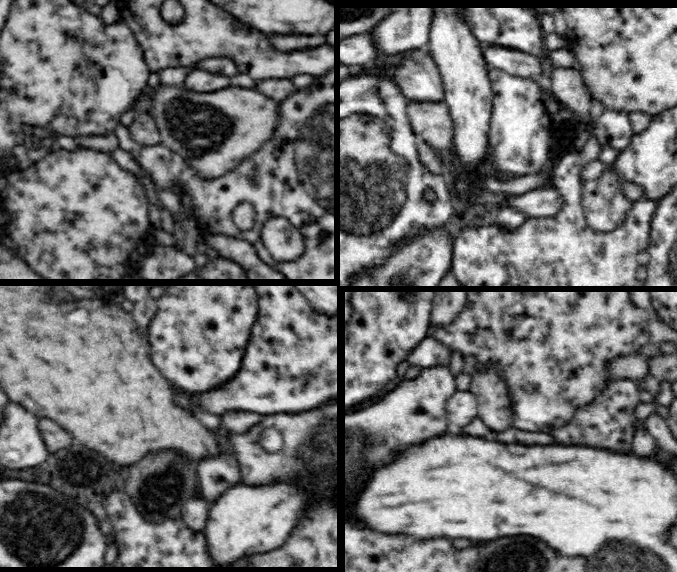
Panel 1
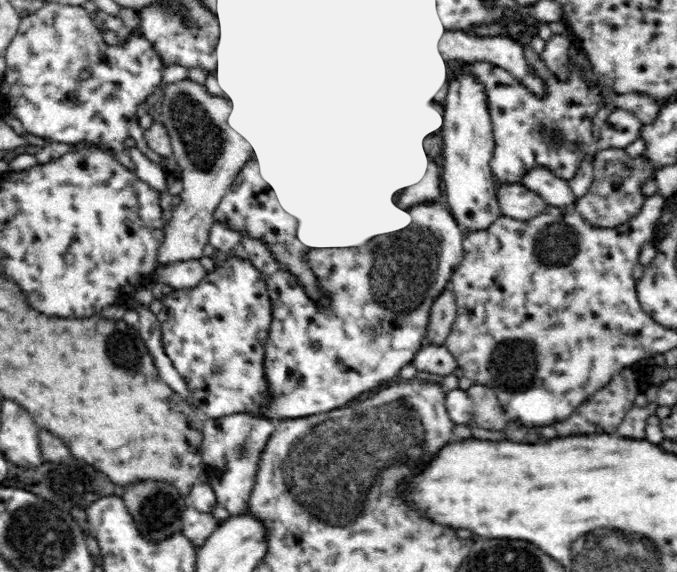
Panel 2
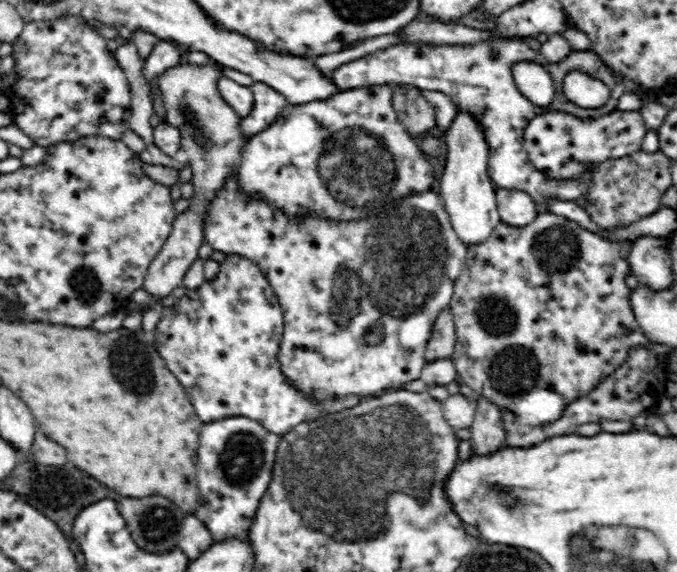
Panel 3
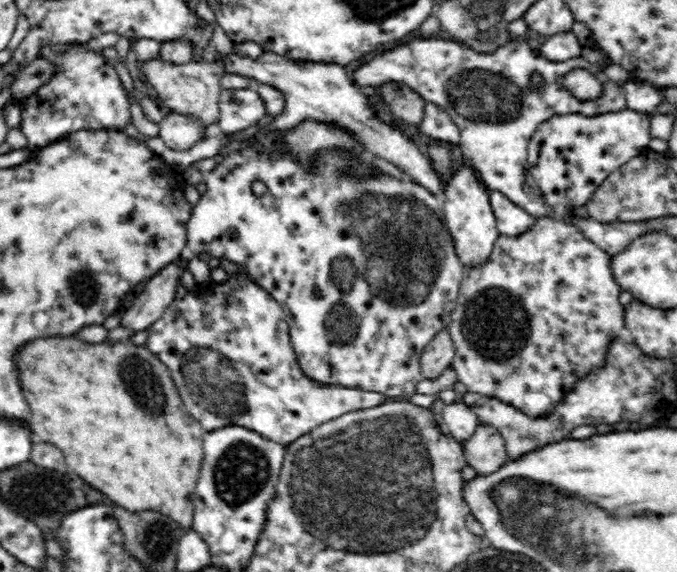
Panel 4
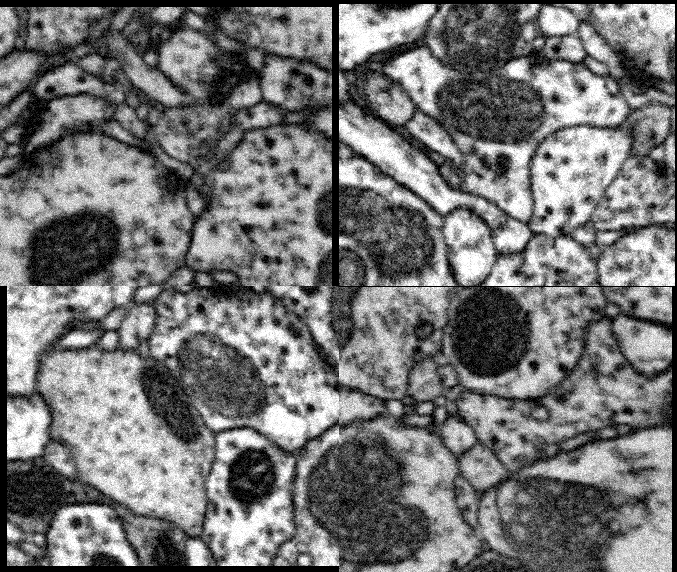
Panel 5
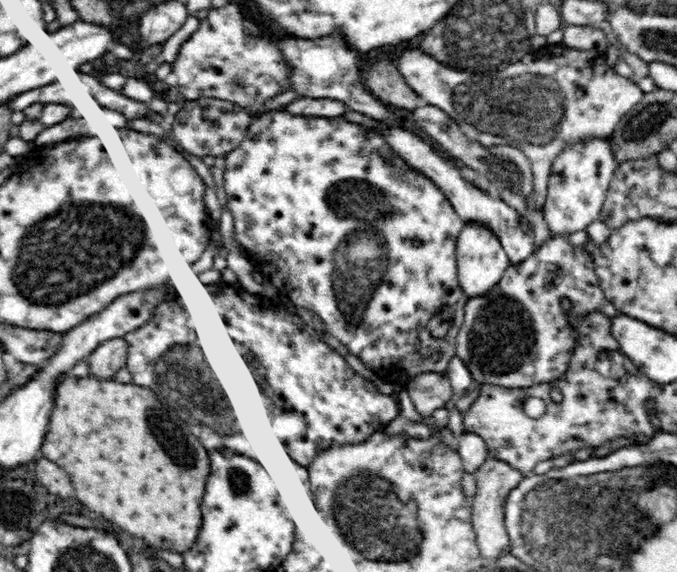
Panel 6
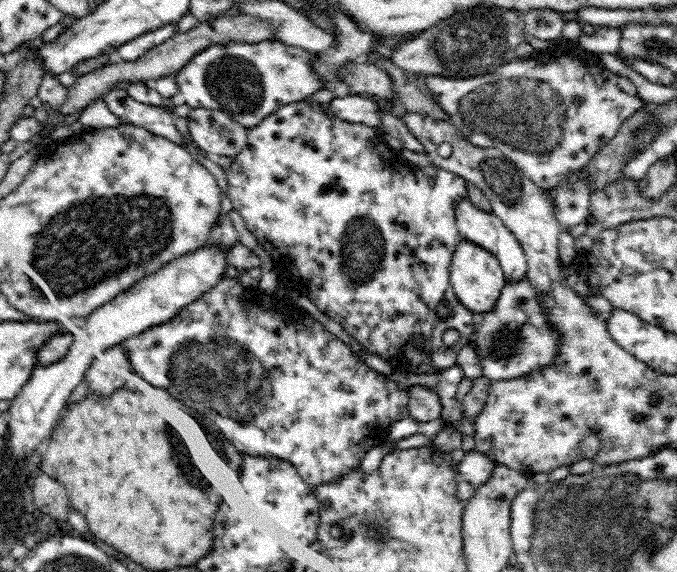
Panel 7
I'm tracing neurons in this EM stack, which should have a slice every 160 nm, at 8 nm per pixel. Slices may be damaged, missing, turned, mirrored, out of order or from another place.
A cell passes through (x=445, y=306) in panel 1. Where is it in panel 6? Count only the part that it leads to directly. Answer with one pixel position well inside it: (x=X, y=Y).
(x=428, y=392)

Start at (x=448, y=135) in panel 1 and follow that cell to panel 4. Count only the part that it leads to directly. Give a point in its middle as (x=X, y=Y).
(x=405, y=103)

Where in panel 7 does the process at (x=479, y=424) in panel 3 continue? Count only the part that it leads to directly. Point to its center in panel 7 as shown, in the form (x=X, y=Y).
(x=488, y=549)

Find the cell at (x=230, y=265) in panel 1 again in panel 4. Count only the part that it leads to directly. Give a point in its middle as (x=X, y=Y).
(x=232, y=359)

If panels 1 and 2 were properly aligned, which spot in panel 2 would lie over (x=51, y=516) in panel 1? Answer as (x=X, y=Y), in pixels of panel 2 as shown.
(x=53, y=522)

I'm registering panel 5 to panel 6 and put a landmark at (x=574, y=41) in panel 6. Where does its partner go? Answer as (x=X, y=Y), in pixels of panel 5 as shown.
(x=563, y=50)

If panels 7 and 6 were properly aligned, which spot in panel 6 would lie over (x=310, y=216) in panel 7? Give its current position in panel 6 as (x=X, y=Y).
(x=310, y=221)

